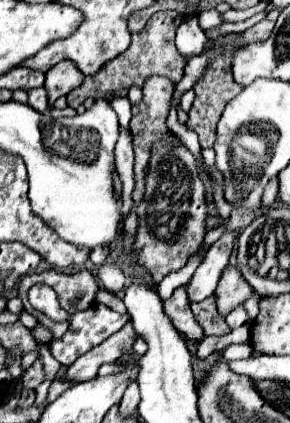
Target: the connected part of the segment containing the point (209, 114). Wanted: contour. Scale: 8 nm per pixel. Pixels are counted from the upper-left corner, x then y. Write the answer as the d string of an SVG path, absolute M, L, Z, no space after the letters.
M232 49L218 53L218 55L210 61L210 65L208 65L204 77L200 77L200 79L194 83L194 87L192 87L192 91L196 93L196 97L194 97L194 105L192 105L192 109L190 109L190 113L188 113L188 127L198 133L198 137L200 137L200 147L202 147L202 149L214 145L214 139L216 139L216 123L218 123L218 119L220 119L220 115L222 115L226 103L228 103L230 99L234 99L234 97L240 93L240 89L242 89L240 85L236 85L236 83L232 81L232 75L230 75L230 69L228 69L228 57L230 57L230 53L232 53Z

